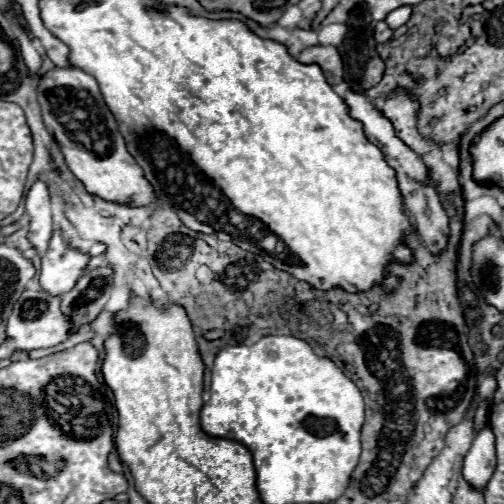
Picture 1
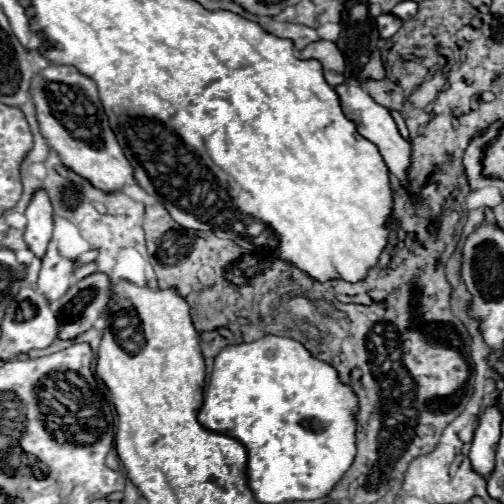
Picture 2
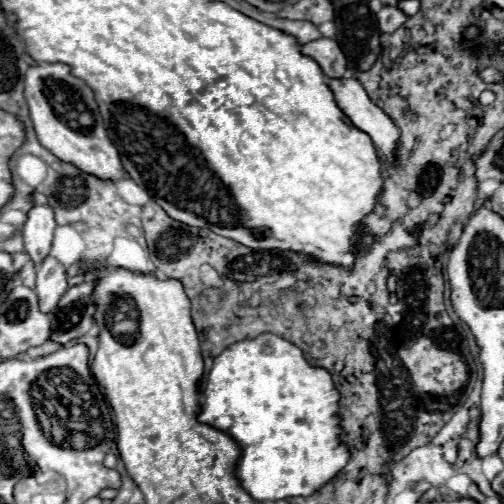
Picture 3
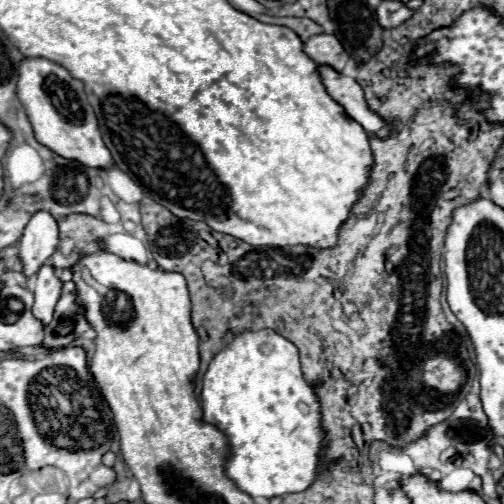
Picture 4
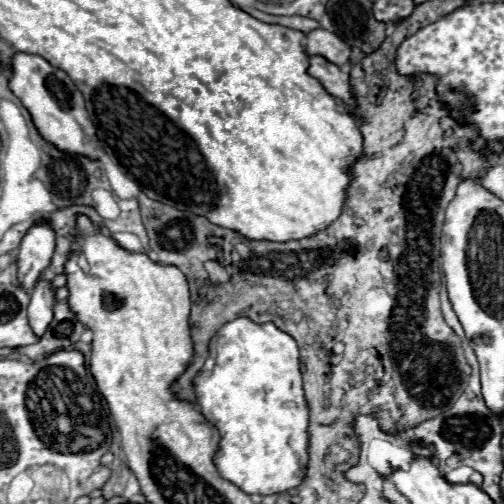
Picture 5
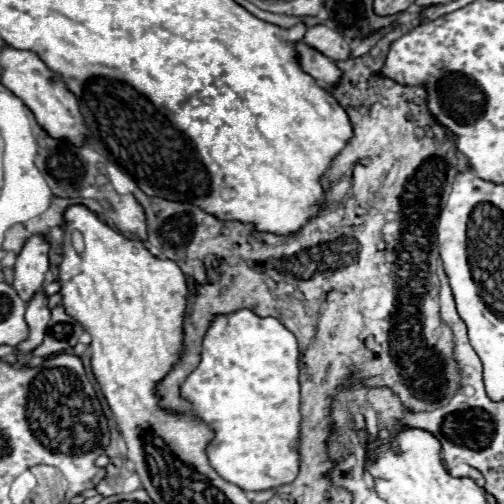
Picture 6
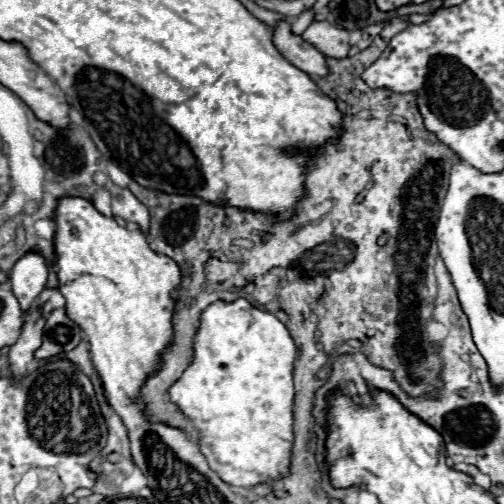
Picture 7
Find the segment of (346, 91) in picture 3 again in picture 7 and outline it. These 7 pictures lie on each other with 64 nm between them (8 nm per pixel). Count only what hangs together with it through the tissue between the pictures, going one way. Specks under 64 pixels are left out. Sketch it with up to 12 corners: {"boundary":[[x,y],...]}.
{"boundary":[[290,22],[272,30],[276,50],[302,72],[320,76],[324,56]]}

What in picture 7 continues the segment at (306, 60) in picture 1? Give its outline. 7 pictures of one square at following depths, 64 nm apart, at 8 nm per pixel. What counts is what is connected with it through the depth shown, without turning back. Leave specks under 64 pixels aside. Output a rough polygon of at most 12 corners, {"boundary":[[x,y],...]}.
{"boundary":[[314,20],[302,36],[330,58],[348,56],[350,32]]}

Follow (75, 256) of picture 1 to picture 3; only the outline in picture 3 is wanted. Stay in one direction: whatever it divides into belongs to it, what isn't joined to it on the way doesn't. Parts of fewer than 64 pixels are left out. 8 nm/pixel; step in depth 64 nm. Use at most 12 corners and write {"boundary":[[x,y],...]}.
{"boundary":[[48,256],[36,272],[40,312],[50,314],[66,290],[64,266]]}

